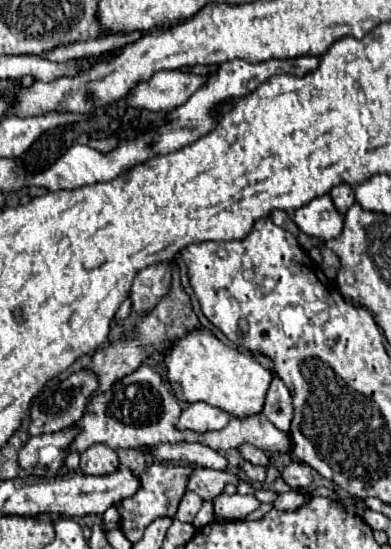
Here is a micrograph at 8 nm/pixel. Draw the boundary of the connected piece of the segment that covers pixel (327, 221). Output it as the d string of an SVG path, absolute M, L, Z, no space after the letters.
M329 195L317 197L309 205L297 209L293 213L293 221L303 233L317 239L335 239L339 229L343 229L343 217Z

